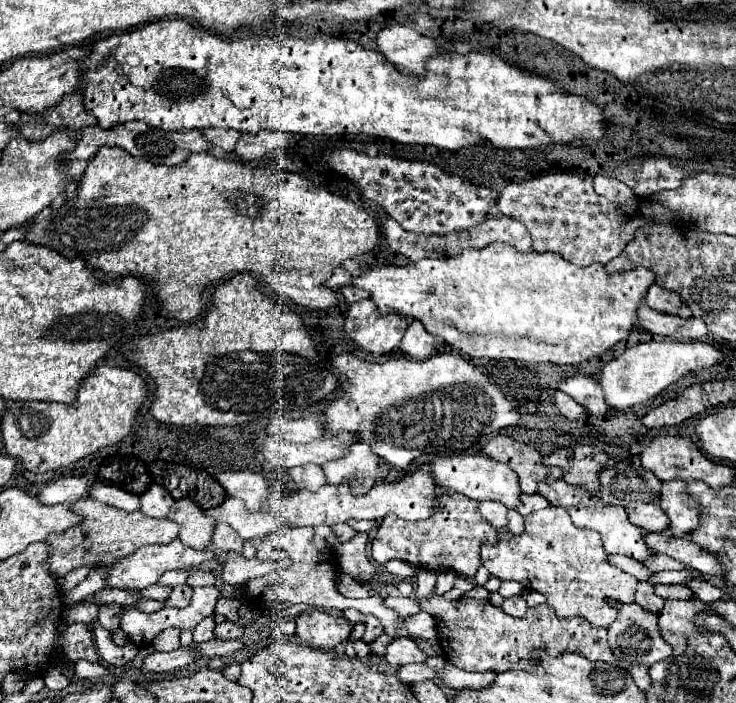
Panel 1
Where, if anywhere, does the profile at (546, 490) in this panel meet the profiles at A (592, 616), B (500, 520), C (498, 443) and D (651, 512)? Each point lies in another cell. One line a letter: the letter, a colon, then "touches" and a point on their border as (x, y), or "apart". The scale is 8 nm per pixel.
A: touches (582, 527)
B: apart
C: touches (547, 482)
D: touches (624, 508)

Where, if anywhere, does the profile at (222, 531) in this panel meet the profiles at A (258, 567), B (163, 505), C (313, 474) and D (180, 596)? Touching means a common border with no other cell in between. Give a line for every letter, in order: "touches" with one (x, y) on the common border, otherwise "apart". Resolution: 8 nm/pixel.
A: touches (234, 552)
B: apart
C: apart
D: apart

